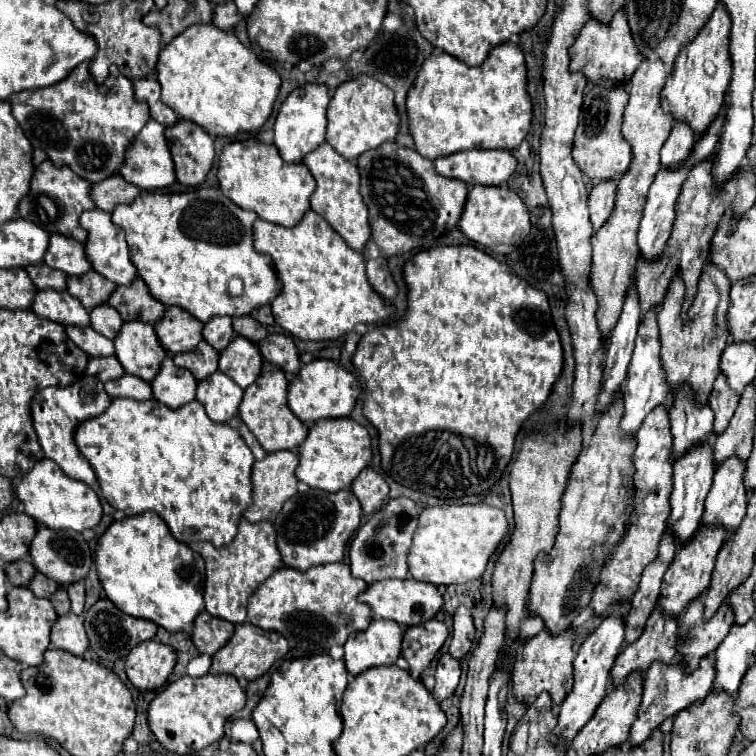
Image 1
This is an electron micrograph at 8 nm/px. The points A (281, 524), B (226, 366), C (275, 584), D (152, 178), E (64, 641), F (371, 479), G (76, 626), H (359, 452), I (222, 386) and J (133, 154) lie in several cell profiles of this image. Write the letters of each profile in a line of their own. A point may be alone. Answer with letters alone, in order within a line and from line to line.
A
B
C
D J
E G
F
H
I

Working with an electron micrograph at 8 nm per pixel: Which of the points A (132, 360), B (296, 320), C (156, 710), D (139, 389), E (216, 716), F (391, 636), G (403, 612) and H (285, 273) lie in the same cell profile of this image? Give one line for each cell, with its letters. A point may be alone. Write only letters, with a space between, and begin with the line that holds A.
A
B H
C E
D
F
G

